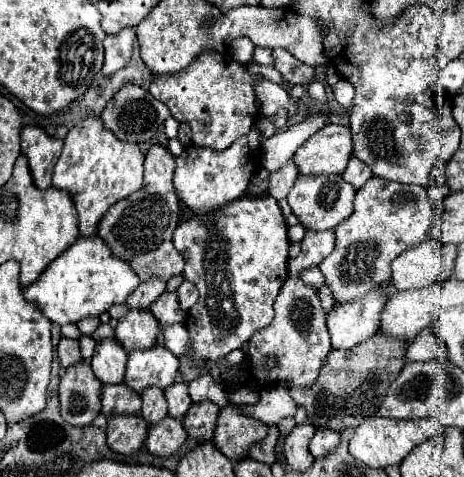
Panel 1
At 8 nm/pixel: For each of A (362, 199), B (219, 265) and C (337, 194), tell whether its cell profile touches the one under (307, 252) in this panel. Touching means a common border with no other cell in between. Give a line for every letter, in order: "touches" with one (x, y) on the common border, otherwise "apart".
A: touches (331, 251)
B: touches (287, 266)
C: touches (320, 230)

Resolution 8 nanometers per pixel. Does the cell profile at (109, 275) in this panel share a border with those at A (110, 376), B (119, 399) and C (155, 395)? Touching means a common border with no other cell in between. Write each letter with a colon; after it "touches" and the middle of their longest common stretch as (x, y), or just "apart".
A: apart
B: apart
C: apart

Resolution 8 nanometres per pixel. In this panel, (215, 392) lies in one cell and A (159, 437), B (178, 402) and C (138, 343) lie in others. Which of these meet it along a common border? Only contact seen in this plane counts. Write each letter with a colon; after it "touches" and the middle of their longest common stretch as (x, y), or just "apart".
A: apart
B: touches (188, 393)
C: apart

